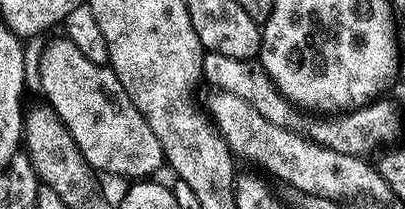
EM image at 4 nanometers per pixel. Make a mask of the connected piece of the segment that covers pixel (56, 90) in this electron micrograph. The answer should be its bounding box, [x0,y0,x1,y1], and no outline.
[40,38,165,178]

